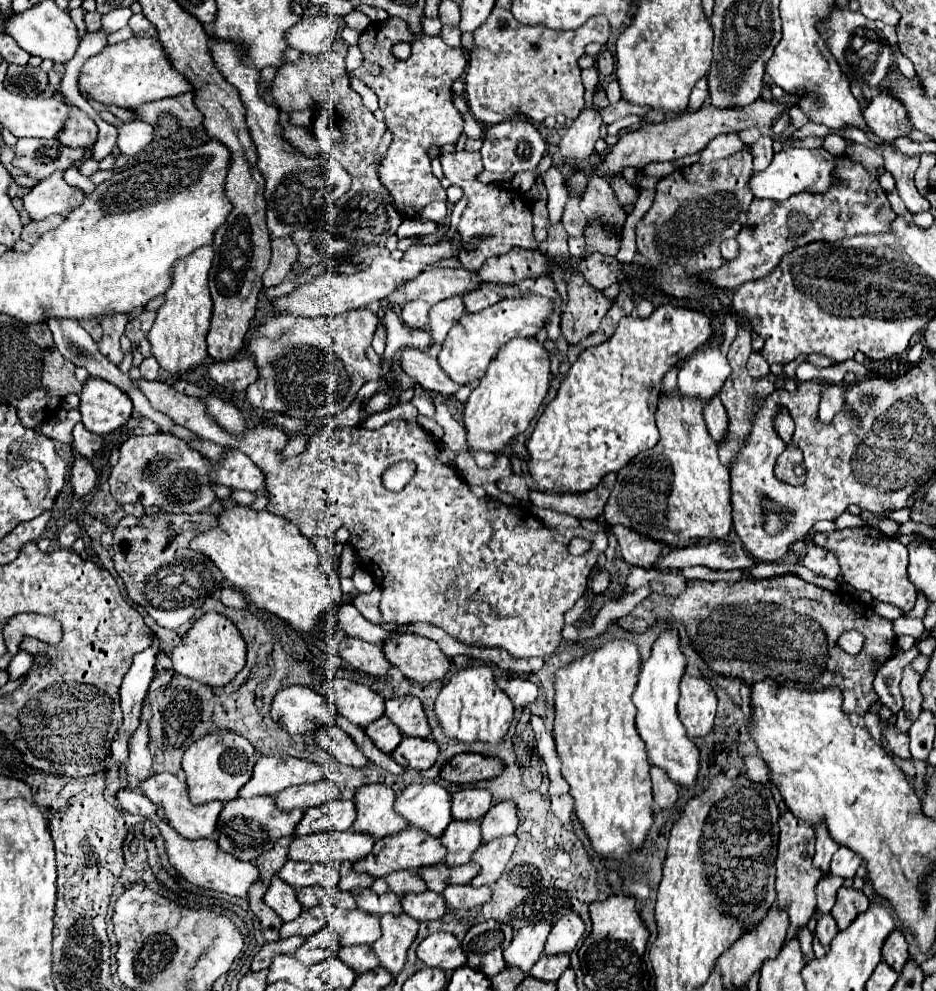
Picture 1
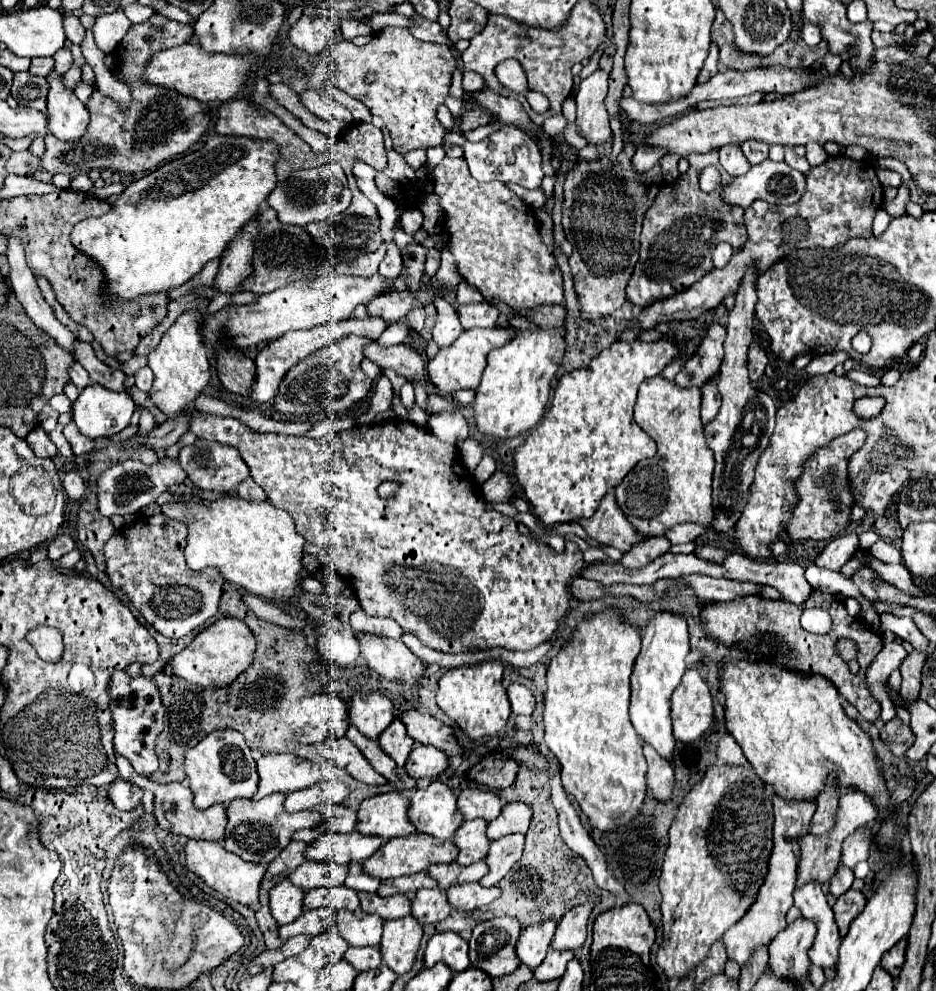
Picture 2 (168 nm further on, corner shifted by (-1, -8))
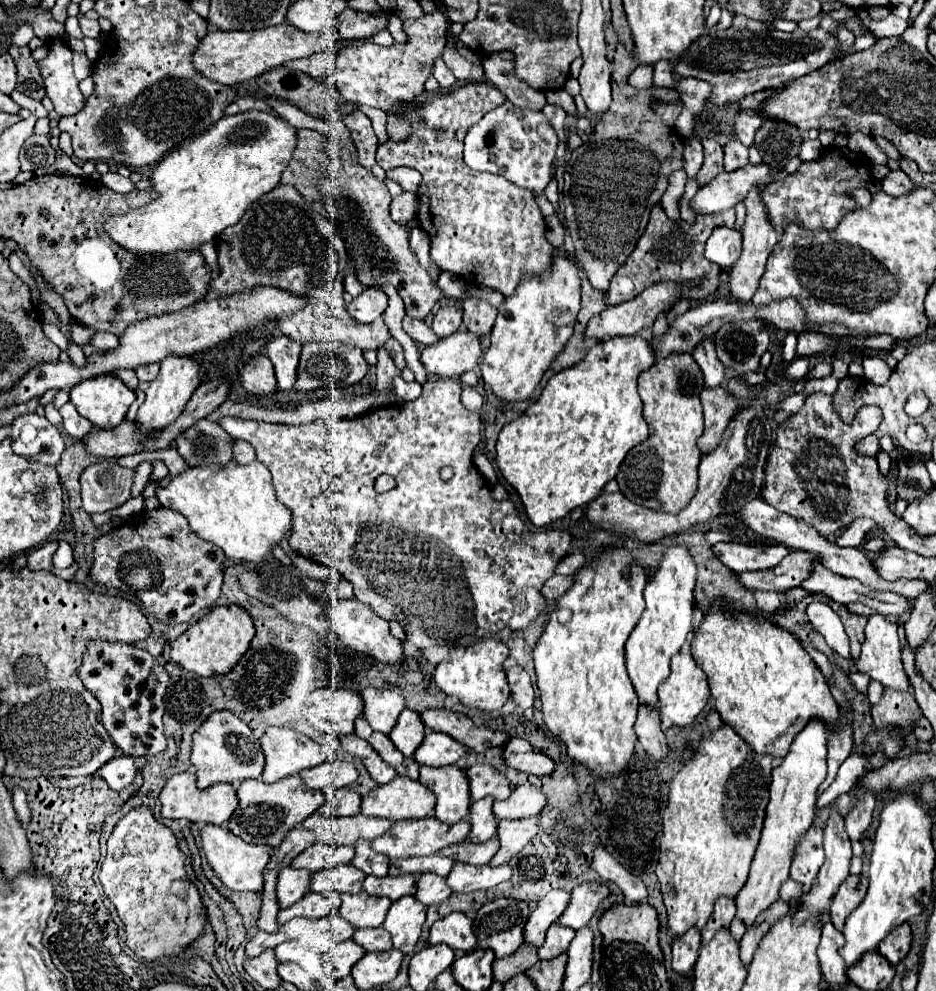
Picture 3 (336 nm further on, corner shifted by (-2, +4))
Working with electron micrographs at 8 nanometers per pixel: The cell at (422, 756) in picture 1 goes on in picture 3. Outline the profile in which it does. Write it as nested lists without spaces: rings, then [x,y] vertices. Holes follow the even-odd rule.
[[[429,732],[415,752],[415,758],[421,766],[449,766],[457,764],[467,752],[469,748],[451,736],[443,732]]]

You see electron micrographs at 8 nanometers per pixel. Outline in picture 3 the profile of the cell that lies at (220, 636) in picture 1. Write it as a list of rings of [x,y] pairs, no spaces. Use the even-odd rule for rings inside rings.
[[[235,604],[219,606],[219,608],[213,608],[211,612],[207,612],[195,624],[191,624],[181,636],[177,636],[171,642],[171,658],[185,670],[191,670],[199,676],[225,674],[245,654],[253,636],[255,636],[255,626],[245,608],[235,606]]]

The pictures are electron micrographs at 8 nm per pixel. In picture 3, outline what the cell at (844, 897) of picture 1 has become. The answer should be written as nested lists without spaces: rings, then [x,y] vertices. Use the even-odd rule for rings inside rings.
[[[847,876],[845,882],[839,886],[839,892],[831,904],[831,922],[837,930],[843,930],[847,916],[863,902],[867,894],[867,878],[865,876]]]

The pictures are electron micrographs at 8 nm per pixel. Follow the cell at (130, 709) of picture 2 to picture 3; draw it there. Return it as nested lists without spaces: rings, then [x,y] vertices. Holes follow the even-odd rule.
[[[89,640],[79,668],[79,678],[103,706],[103,726],[123,754],[149,756],[165,750],[163,736],[163,694],[169,684],[165,668],[147,652],[133,644]]]

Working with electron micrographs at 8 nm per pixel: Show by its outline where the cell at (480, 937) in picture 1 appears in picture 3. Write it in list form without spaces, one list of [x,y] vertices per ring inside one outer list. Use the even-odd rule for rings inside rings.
[[[497,898],[487,902],[475,916],[475,936],[479,940],[479,948],[491,948],[497,958],[513,954],[523,944],[523,928],[527,924],[529,914],[529,904],[523,900]]]

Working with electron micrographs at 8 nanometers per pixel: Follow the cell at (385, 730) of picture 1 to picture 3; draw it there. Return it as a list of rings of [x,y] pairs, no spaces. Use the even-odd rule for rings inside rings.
[[[405,708],[403,714],[399,716],[399,722],[395,724],[395,730],[389,734],[389,738],[395,742],[395,746],[401,754],[413,756],[425,738],[423,730],[425,730],[425,724],[423,724],[421,716],[417,712]]]

